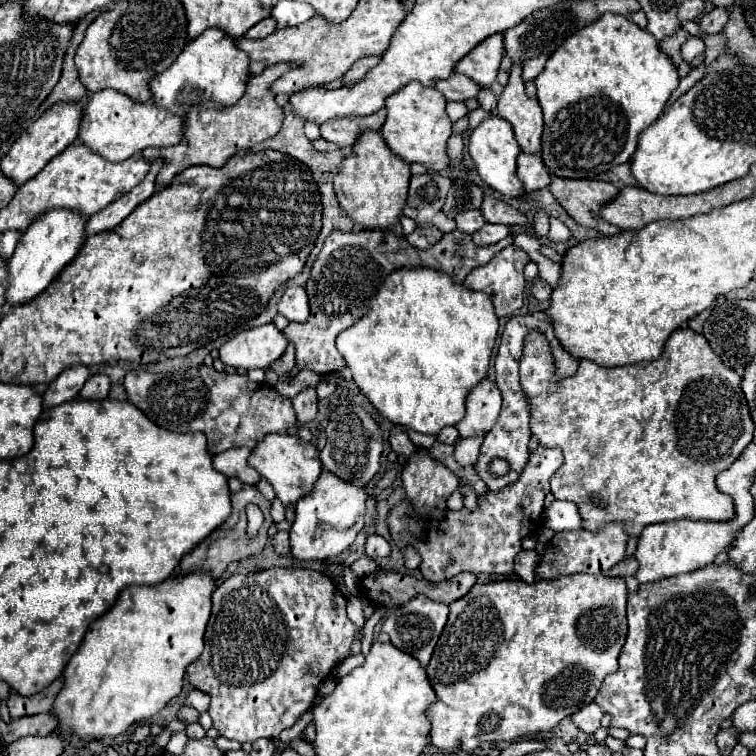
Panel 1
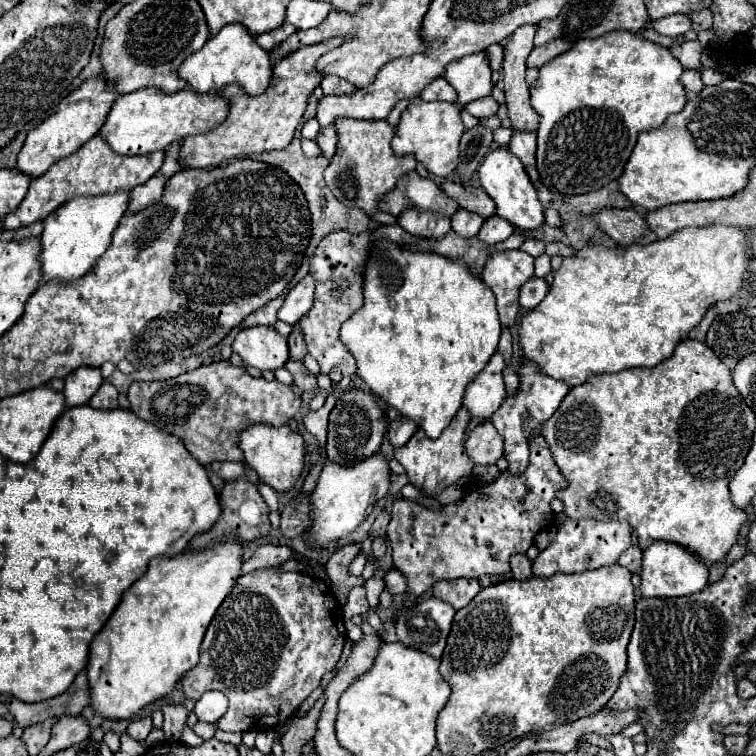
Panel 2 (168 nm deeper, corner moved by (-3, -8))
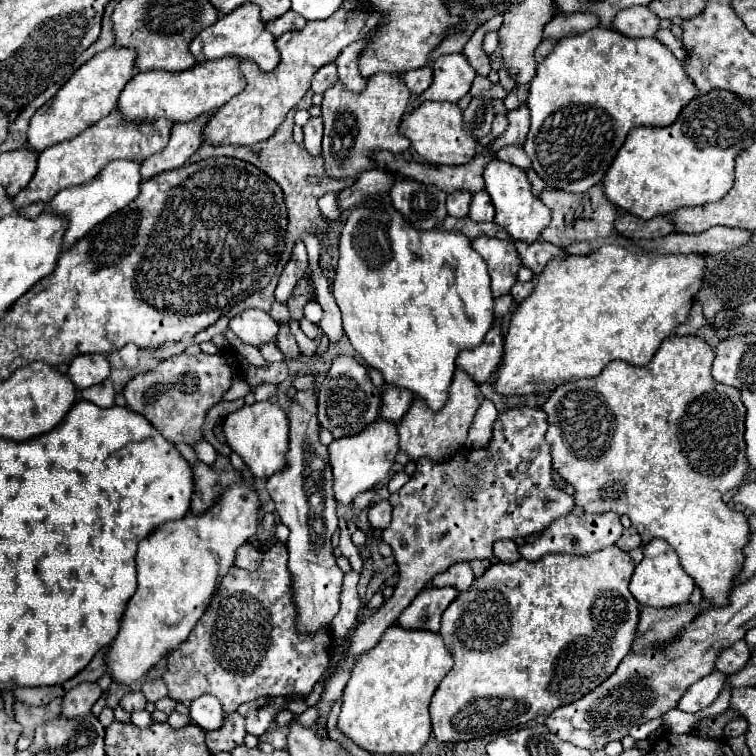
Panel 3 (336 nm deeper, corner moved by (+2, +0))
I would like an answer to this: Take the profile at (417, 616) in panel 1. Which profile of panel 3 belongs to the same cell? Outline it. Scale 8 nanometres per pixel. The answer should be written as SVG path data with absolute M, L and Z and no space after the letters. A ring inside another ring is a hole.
M451 586L443 588L425 588L417 594L417 598L403 610L399 616L399 624L403 628L417 628L417 630L431 630L439 632L441 616L445 608L457 598L459 590Z

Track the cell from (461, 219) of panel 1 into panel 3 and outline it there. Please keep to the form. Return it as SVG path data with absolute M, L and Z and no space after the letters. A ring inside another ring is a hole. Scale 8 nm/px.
M451 192L447 194L447 212L455 218L465 218L469 214L473 194L471 192Z

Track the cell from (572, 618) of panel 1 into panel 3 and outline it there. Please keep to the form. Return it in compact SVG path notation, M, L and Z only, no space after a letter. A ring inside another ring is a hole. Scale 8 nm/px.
M617 546L585 556L547 554L535 562L497 562L467 592L461 592L445 610L439 634L453 654L453 668L431 700L433 736L437 742L467 742L487 734L549 716L555 708L583 698L607 680L629 654L637 634L639 604L629 592L633 574L629 552Z

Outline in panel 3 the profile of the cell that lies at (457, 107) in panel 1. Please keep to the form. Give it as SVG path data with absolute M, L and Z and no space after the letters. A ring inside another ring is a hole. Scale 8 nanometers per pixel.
M477 76L471 84L471 96L487 96L487 98L505 98L507 90L501 84L493 84L489 78Z

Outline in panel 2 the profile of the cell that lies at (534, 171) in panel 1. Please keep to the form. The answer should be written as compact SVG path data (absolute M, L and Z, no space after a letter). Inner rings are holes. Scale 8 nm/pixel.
M514 132L508 148L512 148L512 152L522 160L522 164L526 168L526 174L530 176L532 184L536 188L542 186L538 170L536 170L536 134L532 134L532 132Z

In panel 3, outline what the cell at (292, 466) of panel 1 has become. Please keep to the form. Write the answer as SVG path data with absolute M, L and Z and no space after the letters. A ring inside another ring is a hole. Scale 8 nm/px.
M253 402L225 416L223 434L233 452L237 452L249 466L255 478L269 478L285 466L285 452L289 448L287 414L277 402Z

